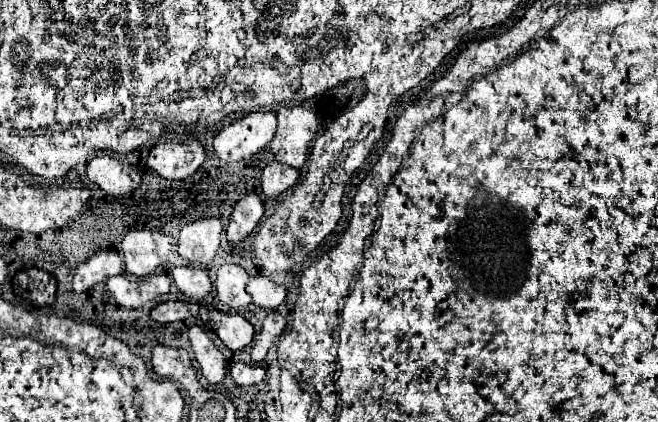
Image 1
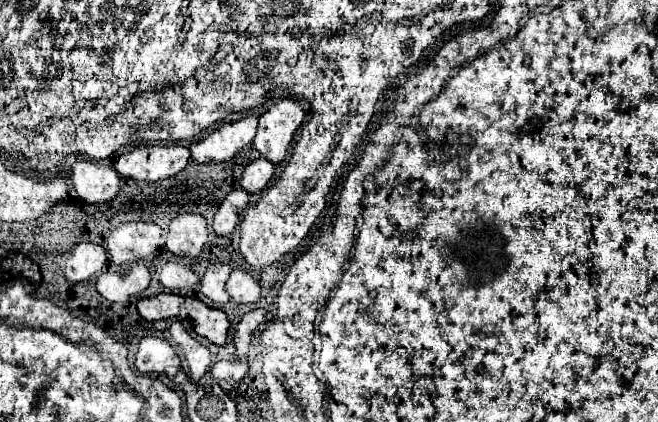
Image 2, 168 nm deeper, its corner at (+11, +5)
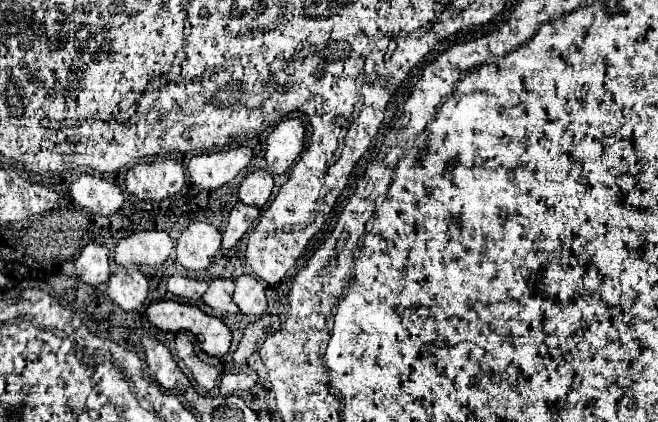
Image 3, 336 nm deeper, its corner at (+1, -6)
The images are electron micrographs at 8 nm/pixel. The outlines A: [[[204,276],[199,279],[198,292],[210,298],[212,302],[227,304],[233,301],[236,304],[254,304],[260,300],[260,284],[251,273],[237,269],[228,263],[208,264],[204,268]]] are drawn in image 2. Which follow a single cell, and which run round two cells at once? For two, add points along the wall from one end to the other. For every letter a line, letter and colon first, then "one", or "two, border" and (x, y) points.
A: two, border (234, 267), (224, 284), (224, 289), (231, 300)

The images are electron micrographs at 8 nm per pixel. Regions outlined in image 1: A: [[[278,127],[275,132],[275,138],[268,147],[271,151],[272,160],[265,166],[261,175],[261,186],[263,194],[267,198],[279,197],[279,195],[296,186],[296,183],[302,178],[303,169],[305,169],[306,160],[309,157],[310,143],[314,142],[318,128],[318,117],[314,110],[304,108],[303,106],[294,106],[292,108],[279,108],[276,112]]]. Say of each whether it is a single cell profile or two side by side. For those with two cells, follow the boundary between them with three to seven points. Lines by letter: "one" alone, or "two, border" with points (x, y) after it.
A: two, border (271, 160), (287, 164), (302, 170)

